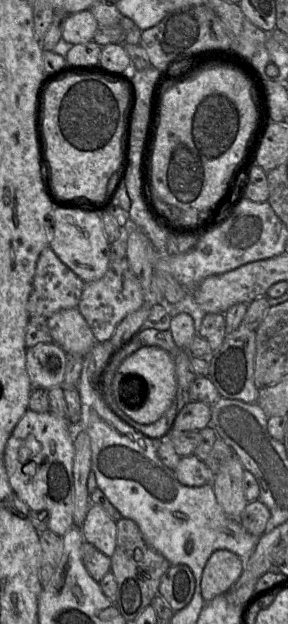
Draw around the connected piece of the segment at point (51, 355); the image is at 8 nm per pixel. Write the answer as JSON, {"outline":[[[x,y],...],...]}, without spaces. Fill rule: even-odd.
{"outline":[[[38,343],[26,349],[26,369],[33,388],[61,386],[66,364],[67,353],[56,343]]]}

